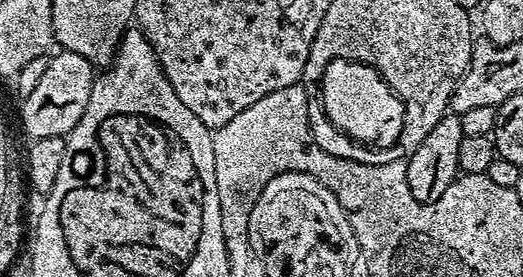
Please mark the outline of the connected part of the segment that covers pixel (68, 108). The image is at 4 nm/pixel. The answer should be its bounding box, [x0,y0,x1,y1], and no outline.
[19,49,97,140]

